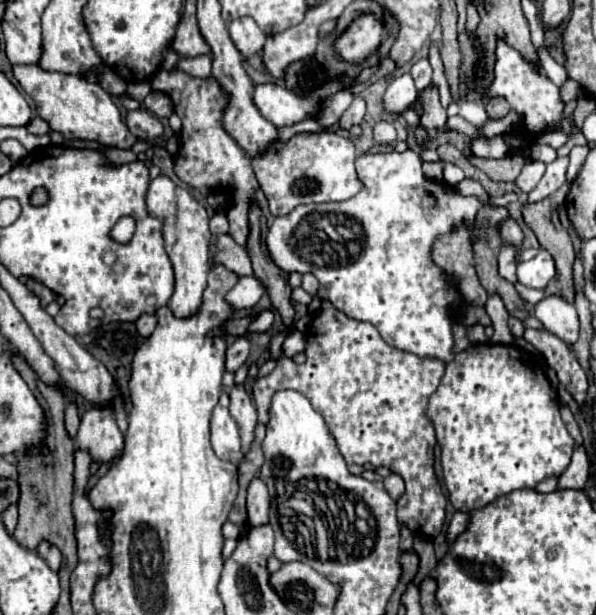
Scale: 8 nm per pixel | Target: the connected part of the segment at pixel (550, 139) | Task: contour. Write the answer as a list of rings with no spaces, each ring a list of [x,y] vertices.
[[[554,130],[554,132],[544,134],[544,136],[540,136],[540,138],[538,138],[538,142],[548,144],[548,146],[552,146],[554,150],[558,150],[560,146],[564,146],[564,144],[566,144],[566,140],[568,140],[568,134],[566,134],[564,130]]]

